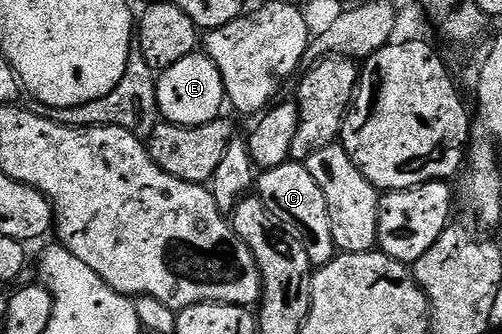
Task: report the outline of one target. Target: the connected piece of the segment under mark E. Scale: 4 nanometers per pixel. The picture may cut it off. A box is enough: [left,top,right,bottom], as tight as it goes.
[156,53,226,127]

